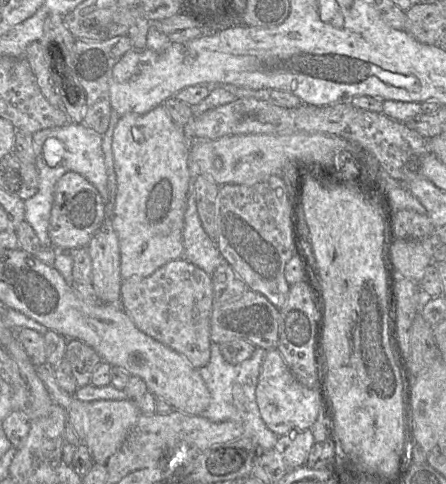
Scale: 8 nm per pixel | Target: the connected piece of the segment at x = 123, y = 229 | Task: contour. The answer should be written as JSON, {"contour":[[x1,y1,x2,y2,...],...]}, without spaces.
{"contour":[[159,105,144,114,126,114,119,117,112,135,112,152,114,168,117,178,117,193,114,202,112,227,114,228,120,248,120,275,124,280,131,277,147,277,166,263,181,259,183,256,182,231,184,226,184,214,187,207,187,199,191,193,191,181,199,174,202,174,196,163,188,160,191,142,186,141,186,136,181,126,176,125,162,105]]}

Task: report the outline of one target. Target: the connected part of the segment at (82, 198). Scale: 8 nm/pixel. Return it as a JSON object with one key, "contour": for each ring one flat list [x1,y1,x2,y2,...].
{"contour":[[76,172,65,173,56,183,49,220,49,236,59,251,86,247,104,221,102,198,96,188]]}

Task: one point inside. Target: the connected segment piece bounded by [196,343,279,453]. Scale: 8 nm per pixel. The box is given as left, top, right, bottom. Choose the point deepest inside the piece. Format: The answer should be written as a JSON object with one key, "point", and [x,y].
{"point":[232,387]}

